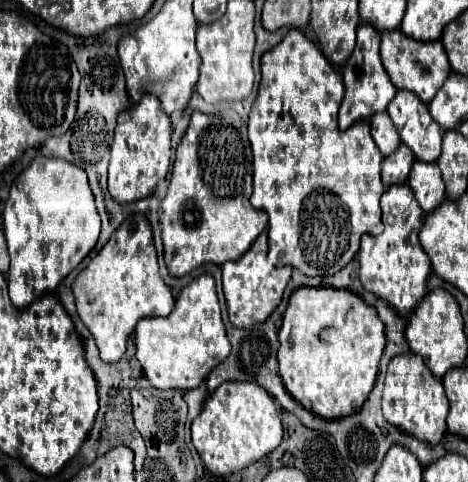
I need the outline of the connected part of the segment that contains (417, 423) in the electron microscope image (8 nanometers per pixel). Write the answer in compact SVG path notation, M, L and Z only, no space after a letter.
M400 354L390 360L382 392L382 412L390 424L434 446L447 433L446 418L449 410L450 404L442 380L432 376L418 354Z

